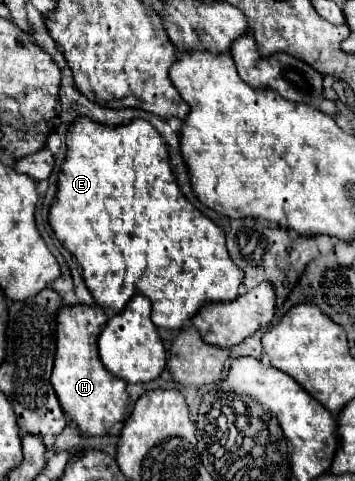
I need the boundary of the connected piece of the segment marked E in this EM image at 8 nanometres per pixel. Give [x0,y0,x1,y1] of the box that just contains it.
[48,120,242,330]

